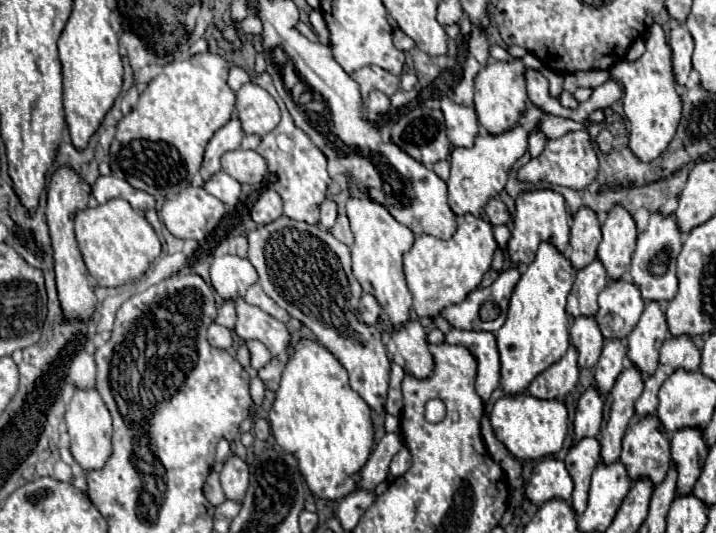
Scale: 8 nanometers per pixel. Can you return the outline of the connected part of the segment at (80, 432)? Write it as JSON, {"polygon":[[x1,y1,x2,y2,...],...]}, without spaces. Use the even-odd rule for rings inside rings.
{"polygon":[[75,390,67,412,65,412,65,422,67,422,67,432,71,440,71,454,79,462,79,466,89,472,89,470,101,470,105,462,111,458,113,446,111,446,111,414,101,400,97,390]]}

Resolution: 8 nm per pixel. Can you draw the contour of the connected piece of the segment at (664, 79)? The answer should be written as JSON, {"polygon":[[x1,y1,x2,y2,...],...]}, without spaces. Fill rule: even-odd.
{"polygon":[[653,24,649,28,649,38,645,40,645,44,647,50,639,60,621,60,609,68,609,74,625,86,623,108,627,120,631,122,629,148,641,162,651,162,667,150,671,138,675,136,675,128,681,118,681,98,675,92,675,76,671,74,671,48,667,46,665,34,659,24]]}

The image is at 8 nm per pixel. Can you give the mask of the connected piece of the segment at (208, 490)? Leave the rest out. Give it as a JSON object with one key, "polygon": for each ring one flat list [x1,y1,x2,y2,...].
{"polygon":[[217,462,217,464,213,466,213,470,211,470,211,474,207,476,205,488,203,488,205,498,207,498,213,506,217,506,217,504,221,504,221,502,225,500,225,494,223,494,221,484,219,484,219,470,221,470,221,464]]}

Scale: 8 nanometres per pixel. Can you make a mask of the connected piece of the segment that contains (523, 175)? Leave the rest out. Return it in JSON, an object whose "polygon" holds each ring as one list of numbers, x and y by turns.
{"polygon":[[565,134,557,140,547,140,545,150,537,158,531,158,523,168,519,168,517,180,529,184,537,184,545,180,549,184,581,190,595,180,595,174,597,174,597,154,591,138,587,134]]}

